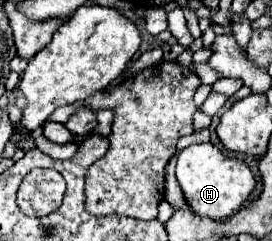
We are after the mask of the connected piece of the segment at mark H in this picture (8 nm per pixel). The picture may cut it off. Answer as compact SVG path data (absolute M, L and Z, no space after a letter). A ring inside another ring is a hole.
M199 143L185 147L177 157L177 181L185 193L185 199L193 213L205 215L211 219L229 219L241 209L255 189L255 177L249 165L235 157L227 155L213 143Z

